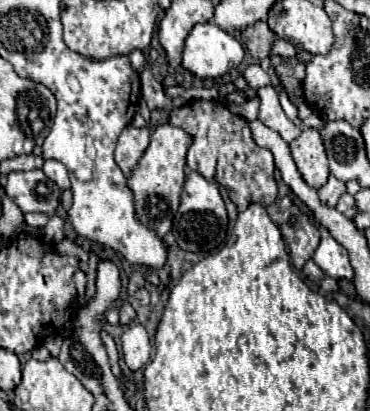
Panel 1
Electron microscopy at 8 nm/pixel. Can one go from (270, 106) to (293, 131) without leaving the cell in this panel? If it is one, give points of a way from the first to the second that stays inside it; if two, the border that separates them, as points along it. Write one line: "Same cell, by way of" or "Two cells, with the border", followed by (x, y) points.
Same cell, by way of (279, 120)

